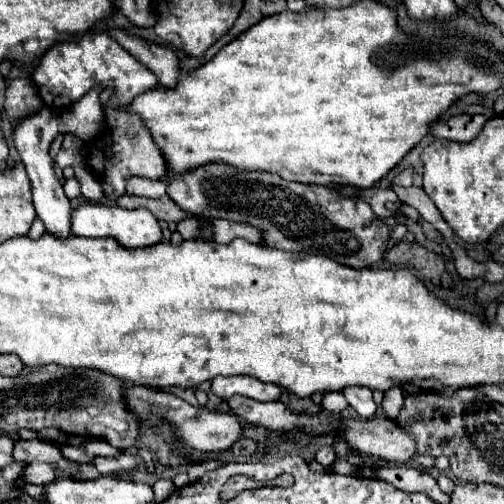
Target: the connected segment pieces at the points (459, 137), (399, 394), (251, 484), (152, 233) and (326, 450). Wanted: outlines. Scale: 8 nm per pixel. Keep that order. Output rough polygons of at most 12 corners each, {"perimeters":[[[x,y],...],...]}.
{"perimeters":[[[483,114],[435,122],[431,136],[465,144],[481,132]],[[403,390],[385,392],[383,410],[391,420],[403,406]],[[234,476],[224,485],[222,501],[227,502],[244,490],[260,487],[246,476]],[[93,202],[71,214],[73,234],[123,248],[159,244],[157,218]],[[323,446],[317,450],[315,460],[329,468],[335,462],[335,448]]]}

